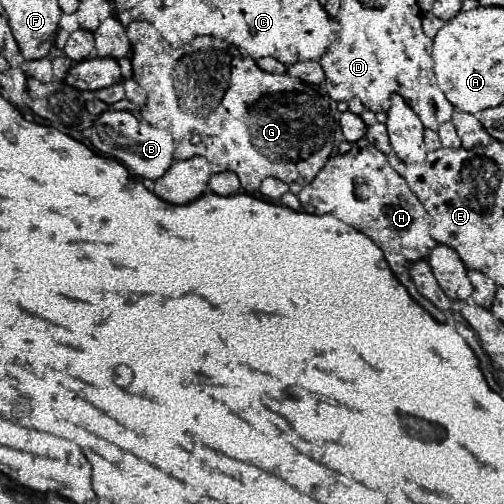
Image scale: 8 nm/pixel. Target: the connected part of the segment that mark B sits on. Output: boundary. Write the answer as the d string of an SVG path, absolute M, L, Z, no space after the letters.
M106 111L98 117L98 123L92 127L92 145L98 153L114 157L132 169L138 177L156 181L160 179L170 165L174 163L174 137L166 129L144 123L138 115L130 111Z

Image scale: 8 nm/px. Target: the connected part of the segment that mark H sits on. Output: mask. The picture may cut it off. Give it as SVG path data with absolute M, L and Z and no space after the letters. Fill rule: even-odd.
M368 139L356 141L346 155L328 159L322 171L312 179L312 183L298 193L298 199L302 203L302 211L312 215L330 213L346 225L352 225L356 231L368 235L384 253L384 261L388 263L396 279L408 289L408 295L438 323L448 323L448 317L438 311L432 303L422 299L416 293L414 283L410 281L410 271L414 263L426 259L436 247L436 241L428 233L428 213L424 211L416 195L410 191L406 181L396 175L394 169L388 165L386 155L382 155L382 151L378 151ZM358 189L364 189L364 195L360 195Z

